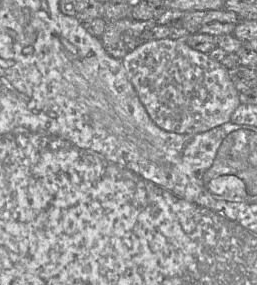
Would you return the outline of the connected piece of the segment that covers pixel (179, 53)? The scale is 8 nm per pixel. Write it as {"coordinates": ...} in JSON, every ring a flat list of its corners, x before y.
{"coordinates":[[164,38,143,43,128,53,122,59,122,64,151,120,165,131,179,134,208,131,230,122,231,115,241,104,228,69,208,54,192,49,184,40]]}

